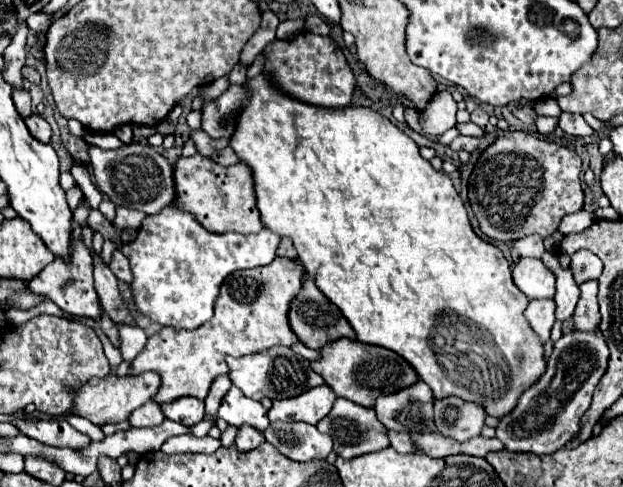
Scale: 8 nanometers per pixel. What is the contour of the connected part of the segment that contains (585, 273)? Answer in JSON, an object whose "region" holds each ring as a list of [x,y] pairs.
{"region":[[[577,251],[571,257],[571,273],[577,281],[577,285],[591,281],[591,279],[599,279],[603,269],[603,263],[597,255],[593,255],[591,251]]]}

